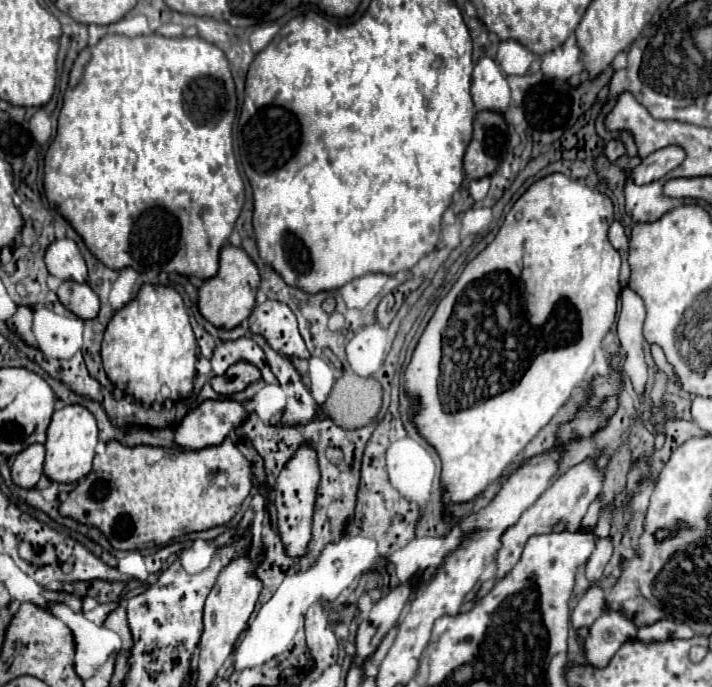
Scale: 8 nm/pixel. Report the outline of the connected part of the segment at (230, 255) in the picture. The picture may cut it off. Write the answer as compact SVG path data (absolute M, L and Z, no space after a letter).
M231 244L223 246L217 276L205 280L203 286L199 288L199 312L213 326L231 330L249 318L251 310L255 308L257 288L259 288L259 272L255 262L245 254L243 248L235 248Z

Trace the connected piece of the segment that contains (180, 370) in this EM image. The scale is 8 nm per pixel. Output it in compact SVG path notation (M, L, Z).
M143 284L137 298L117 310L107 324L101 358L109 380L141 404L163 402L161 386L171 390L173 402L189 398L197 374L197 340L181 294L171 286Z

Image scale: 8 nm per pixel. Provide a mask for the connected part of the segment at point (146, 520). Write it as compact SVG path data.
M231 438L219 446L207 446L203 450L175 450L153 446L127 448L119 442L107 442L105 452L95 456L89 476L77 482L67 500L59 506L59 514L73 518L79 524L97 528L115 550L143 550L165 546L171 542L171 538L185 536L189 532L203 532L227 524L237 514L251 486L251 464L237 450Z

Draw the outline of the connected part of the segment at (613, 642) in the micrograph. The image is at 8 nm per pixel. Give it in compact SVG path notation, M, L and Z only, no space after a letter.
M605 610L589 628L589 636L585 638L585 660L595 666L595 668L605 668L609 664L609 660L613 658L613 654L627 642L633 640L637 636L637 626L627 618L621 616L621 612L613 612L613 610Z

